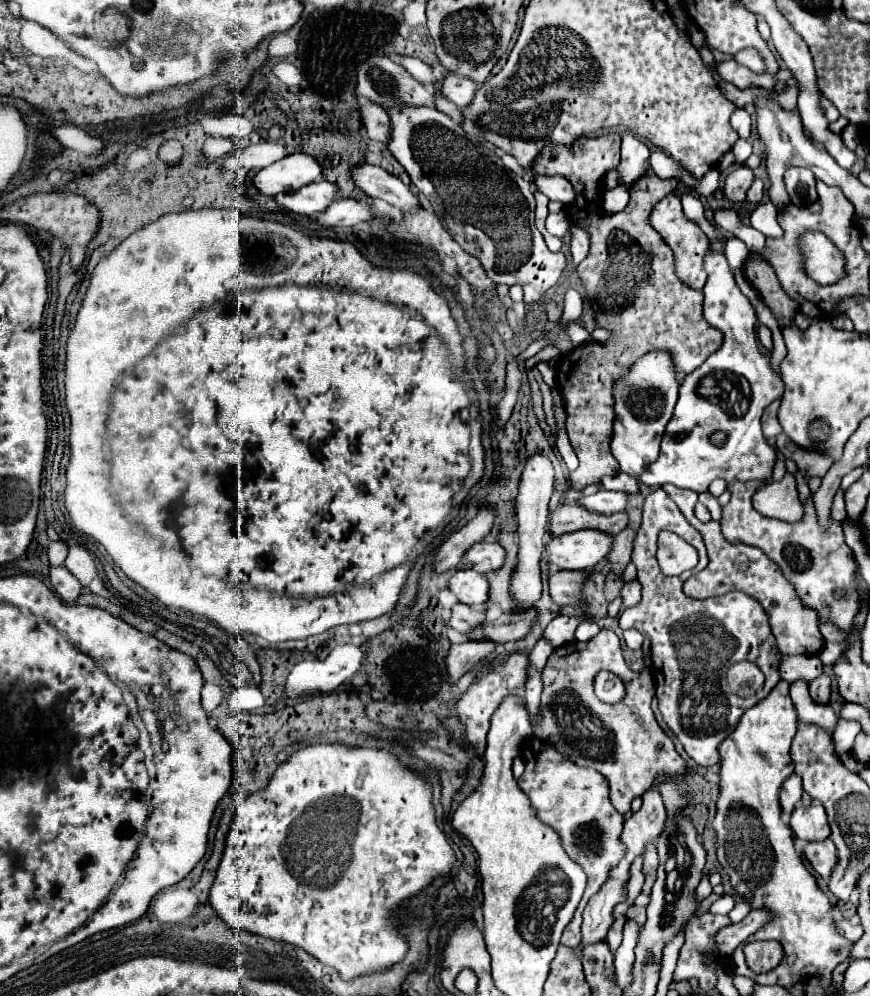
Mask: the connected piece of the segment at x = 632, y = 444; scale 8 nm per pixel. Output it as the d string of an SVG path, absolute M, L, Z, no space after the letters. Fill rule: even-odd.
M648 352L638 362L634 362L634 366L624 378L616 382L614 386L616 420L610 448L620 464L620 470L626 472L628 476L638 478L642 470L658 458L662 434L674 414L674 404L680 386L678 378L680 374L674 370L670 354Z

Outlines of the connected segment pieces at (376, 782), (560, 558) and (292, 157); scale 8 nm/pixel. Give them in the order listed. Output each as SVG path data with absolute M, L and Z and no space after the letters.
M312 744L278 766L264 790L242 800L210 890L210 904L232 928L296 944L336 968L344 980L352 980L404 958L408 946L390 918L394 908L436 876L446 876L454 860L444 832L436 826L430 784L416 772L384 750Z
M578 530L552 538L546 544L548 564L560 570L590 570L610 550L612 536L598 530Z
M288 154L268 168L256 172L252 178L254 188L260 194L276 196L280 192L298 190L320 178L318 162L308 154Z

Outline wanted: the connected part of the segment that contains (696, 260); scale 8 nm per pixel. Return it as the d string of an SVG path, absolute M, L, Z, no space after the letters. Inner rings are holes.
M666 196L662 202L656 204L652 216L650 216L650 224L662 234L664 242L672 248L674 252L674 272L680 280L686 282L686 286L702 290L704 282L706 282L706 270L704 270L704 254L708 254L710 250L710 242L706 238L706 234L692 222L686 218L686 214L682 212L682 204L678 196Z

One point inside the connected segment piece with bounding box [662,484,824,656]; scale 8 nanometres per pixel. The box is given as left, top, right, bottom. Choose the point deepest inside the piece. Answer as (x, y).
(732, 567)

